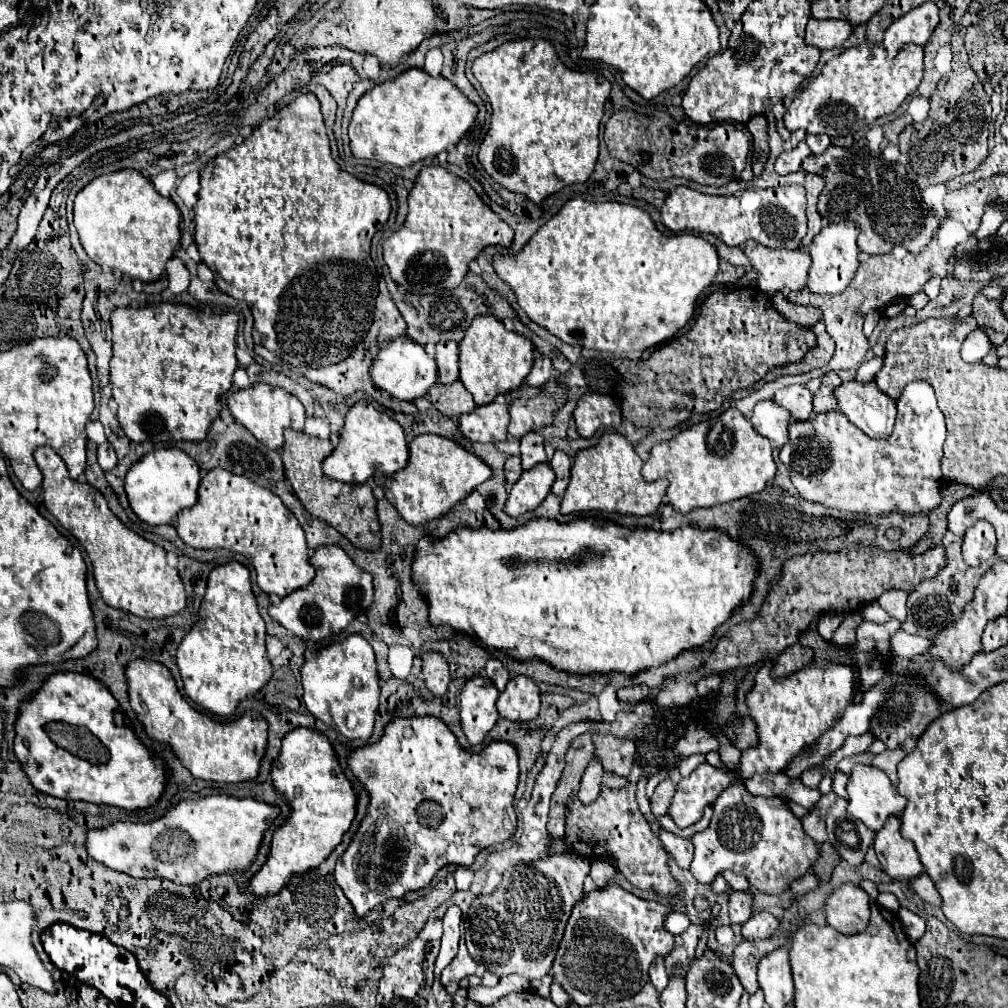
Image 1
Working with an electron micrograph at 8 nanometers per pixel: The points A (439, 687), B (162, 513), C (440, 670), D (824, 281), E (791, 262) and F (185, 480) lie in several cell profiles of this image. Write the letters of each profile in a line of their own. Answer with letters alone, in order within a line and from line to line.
A C
B F
D
E

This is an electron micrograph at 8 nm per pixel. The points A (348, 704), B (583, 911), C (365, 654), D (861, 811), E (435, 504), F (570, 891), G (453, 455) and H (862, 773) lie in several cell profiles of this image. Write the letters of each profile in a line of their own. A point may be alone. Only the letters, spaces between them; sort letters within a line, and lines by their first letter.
A C
B
D H
E G
F

